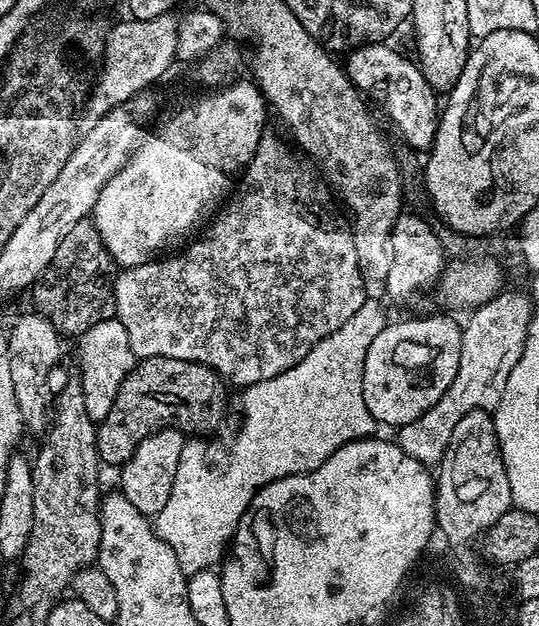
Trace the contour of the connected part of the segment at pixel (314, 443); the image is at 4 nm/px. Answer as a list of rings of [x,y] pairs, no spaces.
[[[366,299],[365,305],[351,317],[335,334],[323,338],[291,370],[283,370],[275,378],[267,378],[263,382],[255,382],[244,389],[241,395],[241,412],[245,421],[233,440],[233,449],[229,452],[229,465],[216,476],[205,465],[204,439],[189,438],[185,441],[185,449],[181,455],[181,468],[175,474],[175,486],[171,490],[171,498],[167,498],[167,506],[155,517],[155,531],[167,546],[173,548],[175,558],[186,577],[212,569],[222,563],[227,549],[239,526],[239,518],[249,508],[258,488],[267,486],[279,478],[297,476],[300,472],[315,470],[335,450],[352,440],[363,440],[374,435],[375,421],[367,410],[367,402],[363,402],[363,362],[365,351],[371,342],[375,342],[375,334],[383,330],[387,323],[385,312],[373,301]]]

